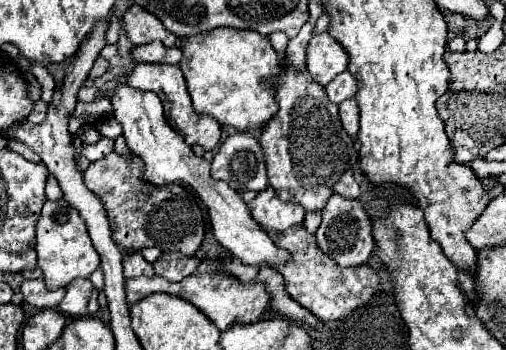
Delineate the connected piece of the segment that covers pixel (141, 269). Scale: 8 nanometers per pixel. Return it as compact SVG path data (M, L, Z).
M126 251L122 257L122 267L124 267L124 277L154 277L152 263L148 263L140 251Z

